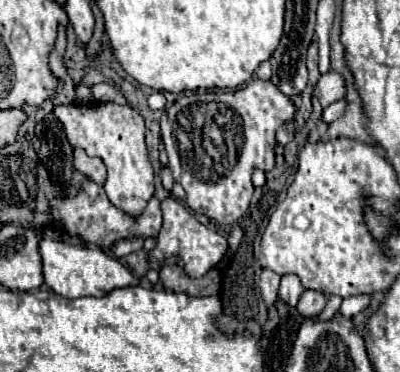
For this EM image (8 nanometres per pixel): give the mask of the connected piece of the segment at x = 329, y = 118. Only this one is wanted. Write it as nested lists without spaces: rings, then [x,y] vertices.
[[[337,100],[337,102],[333,102],[329,108],[323,110],[323,120],[325,120],[327,124],[333,122],[333,120],[337,120],[339,116],[343,116],[345,108],[347,108],[347,100]]]

